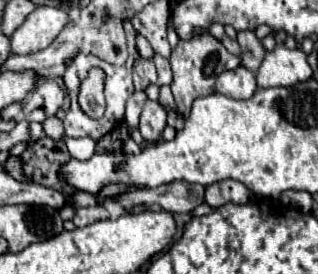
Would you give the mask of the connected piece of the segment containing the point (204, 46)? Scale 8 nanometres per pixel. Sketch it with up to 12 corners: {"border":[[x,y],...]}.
{"border":[[209,32],[179,40],[171,54],[171,90],[187,116],[215,78],[241,56]]}

